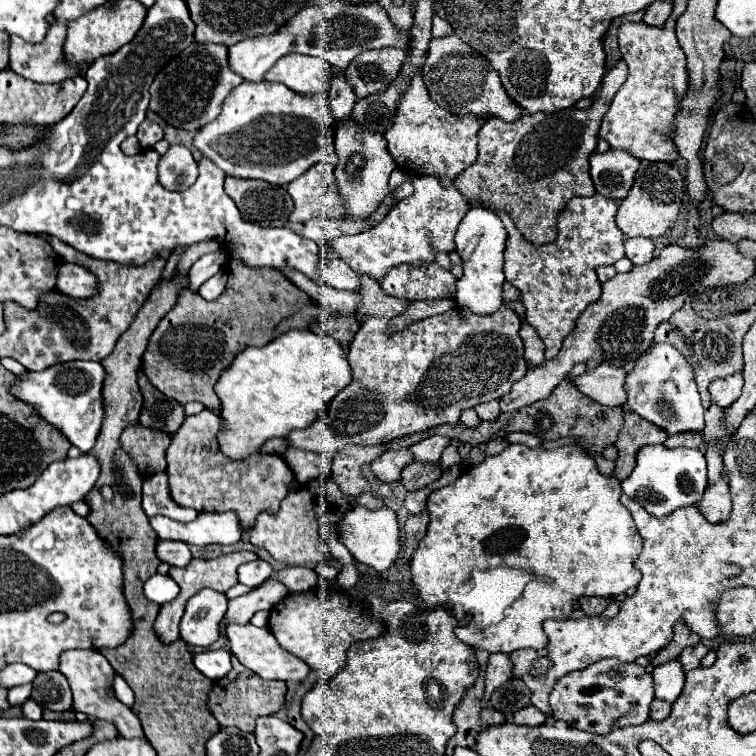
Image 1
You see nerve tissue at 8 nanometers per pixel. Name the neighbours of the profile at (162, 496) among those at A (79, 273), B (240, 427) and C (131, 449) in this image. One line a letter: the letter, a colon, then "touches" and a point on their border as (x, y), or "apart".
A: apart
B: apart
C: touches (154, 473)

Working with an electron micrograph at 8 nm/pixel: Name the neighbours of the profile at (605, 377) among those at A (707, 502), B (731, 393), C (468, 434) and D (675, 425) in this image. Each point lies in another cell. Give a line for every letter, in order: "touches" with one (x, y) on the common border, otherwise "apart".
A: apart
B: apart
C: touches (591, 397)
D: touches (624, 389)

